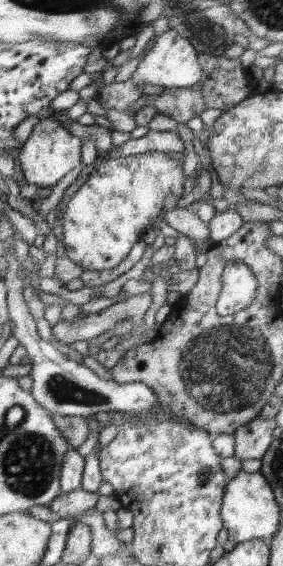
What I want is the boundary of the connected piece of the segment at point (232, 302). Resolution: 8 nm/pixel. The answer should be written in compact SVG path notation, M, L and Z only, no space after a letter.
M234 262L226 268L228 271L223 276L223 289L218 298L217 310L221 315L229 316L253 302L258 282L245 263Z

